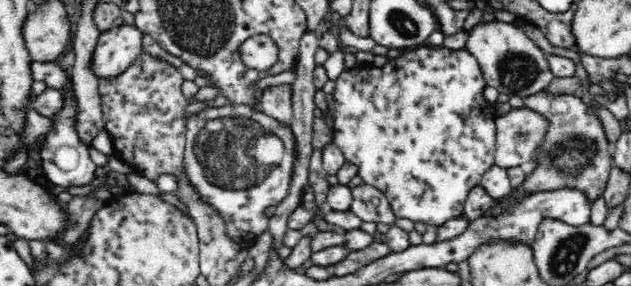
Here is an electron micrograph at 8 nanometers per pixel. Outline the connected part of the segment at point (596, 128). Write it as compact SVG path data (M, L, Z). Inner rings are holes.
M543 91L523 99L525 106L547 119L547 131L537 151L536 167L527 175L520 191L527 194L558 189L579 190L589 205L602 197L613 169L613 145L607 140L597 113L576 95L550 95Z

